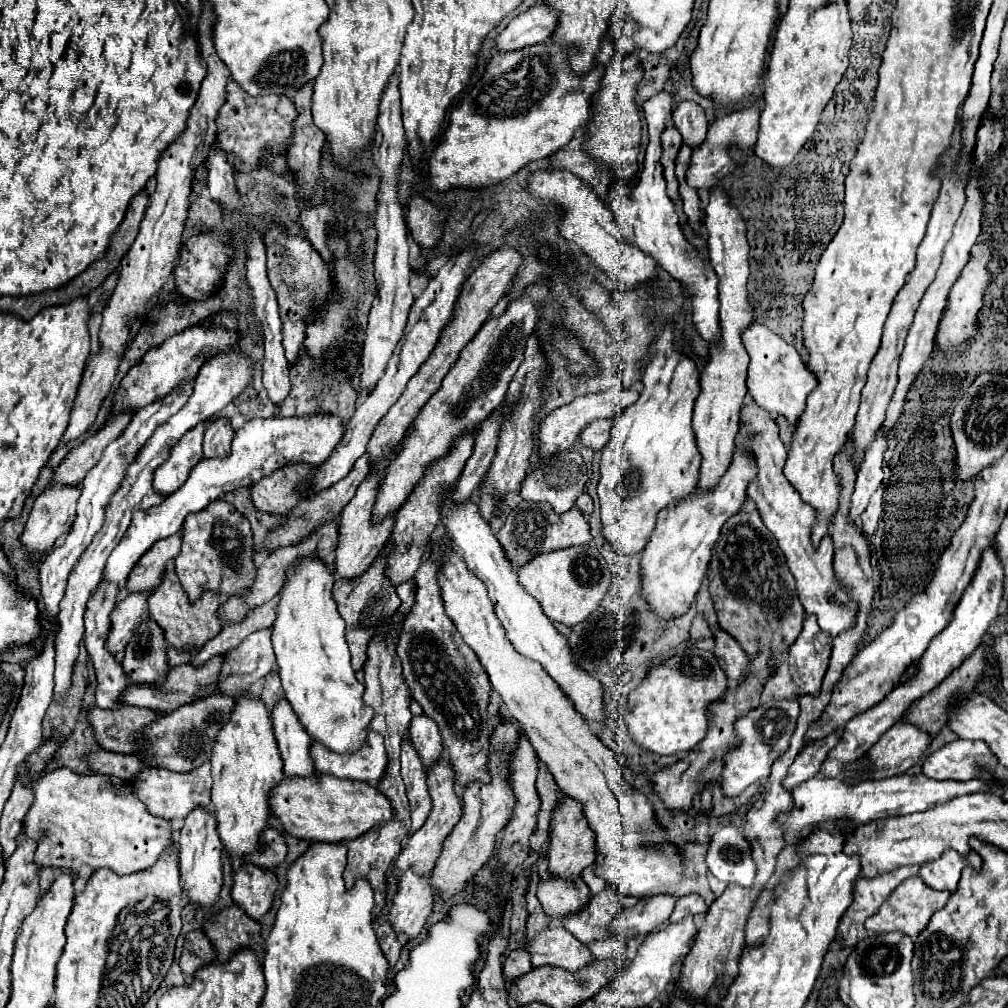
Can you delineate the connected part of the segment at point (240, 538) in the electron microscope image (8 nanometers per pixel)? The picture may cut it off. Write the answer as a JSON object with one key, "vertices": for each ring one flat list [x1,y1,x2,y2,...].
{"vertices":[[214,500,204,512,196,512,184,522,182,550,174,562,182,588,190,600,196,602,206,590,220,592,224,580,228,580,228,596,248,596,258,570,254,556,256,546,248,518,244,520,244,516,226,500]]}

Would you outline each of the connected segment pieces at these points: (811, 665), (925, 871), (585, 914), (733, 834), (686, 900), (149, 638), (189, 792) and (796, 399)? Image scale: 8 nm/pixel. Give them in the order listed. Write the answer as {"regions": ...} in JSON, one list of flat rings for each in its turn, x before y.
{"regions":[[[806,616,800,636,788,650,790,674,792,682,798,686,798,694,818,696,822,678,830,662,830,654,832,636,818,628,816,616]],[[944,852,940,860,922,864,920,878,934,890,948,890,950,894,954,894,960,880,960,872,966,866,980,870,982,858,976,852,972,852,970,856,958,856,958,852]],[[606,886,600,894,592,896,590,904,582,912,564,918,562,924,584,944,594,940,608,940,614,936,610,926,620,910,620,894]],[[724,826,714,832,706,852,706,864,710,872,726,884,752,886,756,868,752,864,750,844,736,826]],[[688,894,688,896,682,896,682,898,676,900,676,906,674,906,674,912,672,912,670,920,678,922,680,918,686,918,686,916,706,914,706,910,708,910,708,906,698,894]],[[154,620,142,622,136,628,132,640,128,642,128,648,122,660,124,672,138,686,164,684,170,672,166,648,168,644,164,640,162,628]],[[202,764,200,768,194,768,184,774,166,768,148,768,140,772,138,780,134,782,134,792,140,800,144,800,148,812,154,812,154,816,160,816,164,820,184,820,194,808,206,808,210,804,210,788,210,764]],[[750,326,742,334,742,342,750,356,746,386,752,400,760,408,766,408,768,412,782,414,792,426,796,426,796,422,800,420,806,408,808,394,818,386,816,374,808,372,808,364,802,360,802,356,796,352,794,346,786,344,780,336,770,332,766,326]]]}

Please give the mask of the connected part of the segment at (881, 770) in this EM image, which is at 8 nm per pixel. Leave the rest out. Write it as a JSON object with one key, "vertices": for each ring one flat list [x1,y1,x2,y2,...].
{"vertices":[[906,720,896,722,866,754,874,764,870,778,880,780,904,774,928,750,930,740,932,736,916,724]]}

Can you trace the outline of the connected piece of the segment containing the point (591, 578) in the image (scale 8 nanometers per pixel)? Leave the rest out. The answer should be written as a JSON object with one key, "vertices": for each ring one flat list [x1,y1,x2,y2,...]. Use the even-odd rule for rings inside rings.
{"vertices":[[588,544,536,556,536,560,530,560,530,564,524,564,524,568,518,570,518,582,530,596,540,602,544,614,552,622,576,626,600,606,612,584,612,572,598,548]]}

